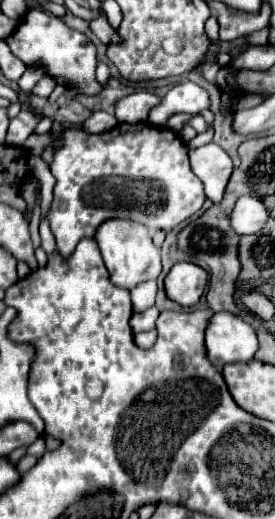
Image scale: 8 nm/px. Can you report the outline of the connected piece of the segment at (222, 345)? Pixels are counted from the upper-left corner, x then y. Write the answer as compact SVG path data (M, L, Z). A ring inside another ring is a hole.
M215 313L205 333L207 357L217 369L227 363L247 363L259 349L255 329L233 313Z

